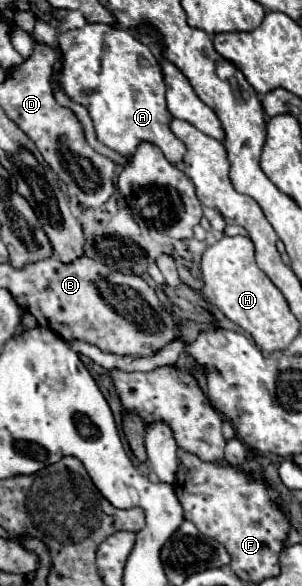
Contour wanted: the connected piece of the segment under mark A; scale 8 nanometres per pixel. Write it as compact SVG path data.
M98 23L58 33L56 41L64 57L60 87L72 101L88 109L100 143L120 155L134 155L136 147L148 141L160 147L170 163L184 159L184 143L170 131L172 117L166 111L160 63L144 43L126 29Z

